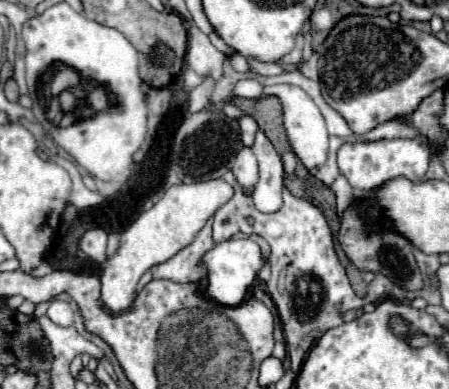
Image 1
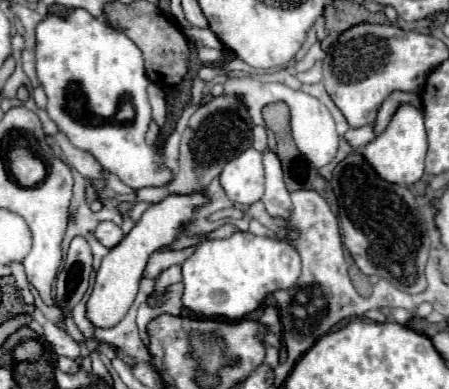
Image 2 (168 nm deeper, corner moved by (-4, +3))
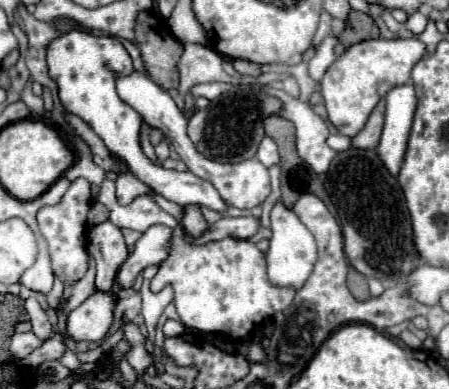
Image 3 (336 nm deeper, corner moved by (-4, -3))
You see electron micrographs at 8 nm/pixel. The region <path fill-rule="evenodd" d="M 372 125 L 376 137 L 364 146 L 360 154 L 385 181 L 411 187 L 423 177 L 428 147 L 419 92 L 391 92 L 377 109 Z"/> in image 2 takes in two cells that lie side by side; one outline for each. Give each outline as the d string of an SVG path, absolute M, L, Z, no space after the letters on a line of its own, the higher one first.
M391 92L377 109L376 118L372 124L376 135L382 134L382 132L385 131L391 118L393 118L393 114L397 111L397 107L404 103L412 104L413 106L422 109L419 92Z
M404 103L397 107L393 118L382 134L376 135L372 142L360 151L366 161L373 167L381 178L401 186L411 187L423 177L425 171L425 156L428 140L423 121L422 109L412 104Z

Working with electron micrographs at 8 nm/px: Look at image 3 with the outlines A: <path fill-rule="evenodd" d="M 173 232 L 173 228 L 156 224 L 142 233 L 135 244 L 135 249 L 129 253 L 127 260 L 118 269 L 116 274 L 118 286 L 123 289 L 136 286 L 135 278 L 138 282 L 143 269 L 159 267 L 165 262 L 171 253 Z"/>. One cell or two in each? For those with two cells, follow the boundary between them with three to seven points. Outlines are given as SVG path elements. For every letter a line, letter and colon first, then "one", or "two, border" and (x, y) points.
A: one

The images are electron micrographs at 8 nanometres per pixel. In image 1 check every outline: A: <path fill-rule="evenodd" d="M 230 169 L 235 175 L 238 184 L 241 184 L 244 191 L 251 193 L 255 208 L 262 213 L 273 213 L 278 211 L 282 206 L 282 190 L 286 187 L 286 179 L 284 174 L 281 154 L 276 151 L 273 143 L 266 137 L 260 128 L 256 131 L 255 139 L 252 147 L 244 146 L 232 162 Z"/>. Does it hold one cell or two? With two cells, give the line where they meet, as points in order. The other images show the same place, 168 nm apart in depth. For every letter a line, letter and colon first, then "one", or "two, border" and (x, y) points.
A: two, border (251, 147), (250, 149), (257, 159), (257, 180), (251, 192)

